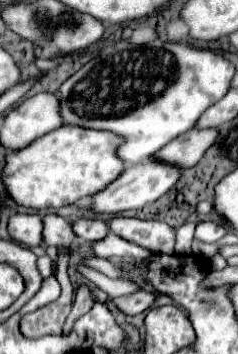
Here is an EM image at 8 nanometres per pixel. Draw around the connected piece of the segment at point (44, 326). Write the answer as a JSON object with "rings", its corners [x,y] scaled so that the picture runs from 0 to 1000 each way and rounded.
{"rings":[[[256,701],[244,706],[231,782],[239,782],[239,794],[256,805],[248,845],[231,845],[223,856],[105,890],[88,901],[97,946],[113,946],[113,952],[181,952],[181,946],[256,946],[265,941],[265,918],[273,918],[273,901],[282,901],[282,890],[298,879],[307,833],[315,833],[315,816],[307,816],[282,771],[294,718],[290,703]]]}

